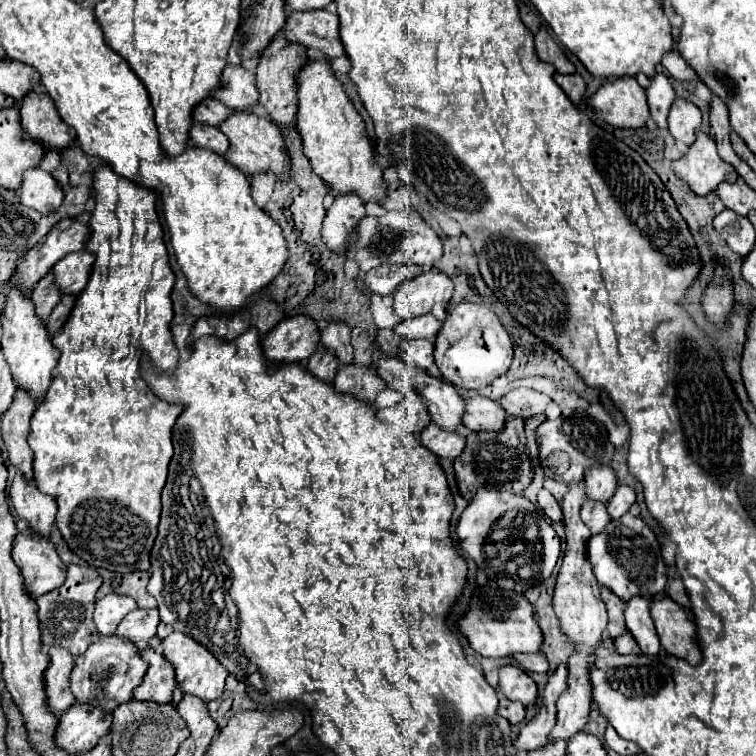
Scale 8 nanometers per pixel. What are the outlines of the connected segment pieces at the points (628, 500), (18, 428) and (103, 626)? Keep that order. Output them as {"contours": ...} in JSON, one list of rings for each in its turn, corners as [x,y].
{"contours":[[[[620,486],[616,490],[616,494],[610,498],[608,502],[608,514],[612,518],[620,518],[622,514],[626,514],[630,510],[630,506],[636,502],[636,492],[630,486]]],[[[18,390],[14,404],[2,418],[2,440],[6,444],[10,464],[16,466],[16,470],[26,476],[26,480],[32,480],[32,450],[28,446],[28,432],[34,410],[34,400],[26,392]]],[[[108,594],[100,600],[96,600],[96,610],[94,610],[94,622],[98,626],[98,632],[108,636],[114,632],[114,628],[120,624],[120,620],[128,614],[134,612],[136,600],[130,596],[122,594]]]]}

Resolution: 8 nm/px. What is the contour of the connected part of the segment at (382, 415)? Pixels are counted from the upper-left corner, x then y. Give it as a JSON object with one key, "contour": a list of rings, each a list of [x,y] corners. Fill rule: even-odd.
{"contour":[[[412,392],[410,396],[404,396],[402,402],[398,402],[396,406],[388,408],[374,406],[374,414],[384,424],[390,424],[396,434],[400,434],[400,436],[415,435],[416,440],[419,440],[419,433],[426,428],[426,424],[430,424],[430,416],[416,392]]]}

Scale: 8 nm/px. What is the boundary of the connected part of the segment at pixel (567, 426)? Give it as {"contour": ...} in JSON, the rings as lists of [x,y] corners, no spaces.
{"contour":[[[570,414],[570,416],[560,416],[556,420],[546,420],[538,426],[538,444],[540,444],[540,454],[548,458],[552,452],[566,452],[570,458],[570,466],[566,472],[556,474],[560,482],[582,482],[584,480],[584,470],[590,466],[602,466],[610,464],[614,446],[608,440],[606,426],[592,420],[590,416],[580,416],[580,414]]]}

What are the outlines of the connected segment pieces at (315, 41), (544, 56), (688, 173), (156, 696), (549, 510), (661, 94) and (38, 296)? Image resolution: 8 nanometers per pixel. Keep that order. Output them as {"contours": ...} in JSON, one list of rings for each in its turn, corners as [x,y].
{"contours":[[[[326,10],[288,12],[286,30],[292,28],[292,42],[320,50],[326,58],[344,56],[344,46],[338,32],[338,16]]],[[[540,28],[540,32],[534,36],[536,52],[542,62],[548,62],[556,68],[558,74],[574,74],[574,64],[566,58],[562,48],[552,40],[552,36],[546,32],[546,28]]],[[[702,130],[696,132],[696,142],[688,148],[688,152],[672,162],[672,170],[698,196],[706,196],[716,190],[716,186],[724,180],[738,180],[736,170],[718,156],[714,138]]],[[[150,646],[140,650],[142,660],[148,662],[148,672],[144,674],[142,684],[134,690],[136,700],[152,700],[158,704],[166,704],[172,700],[172,692],[176,688],[174,682],[174,668],[168,664],[168,660],[154,652]]],[[[540,490],[538,494],[538,506],[542,508],[544,516],[550,518],[552,522],[562,522],[562,508],[556,502],[556,498],[548,490]]],[[[658,72],[652,80],[650,86],[646,88],[646,96],[648,96],[648,106],[650,106],[650,114],[654,118],[654,122],[660,128],[666,128],[666,118],[668,118],[668,110],[676,98],[674,88],[668,80],[668,76],[664,76],[662,72]]],[[[46,274],[38,284],[36,288],[32,290],[30,298],[34,302],[34,312],[40,320],[46,320],[52,312],[52,308],[60,302],[60,290],[54,286],[52,282],[52,274]]]]}

